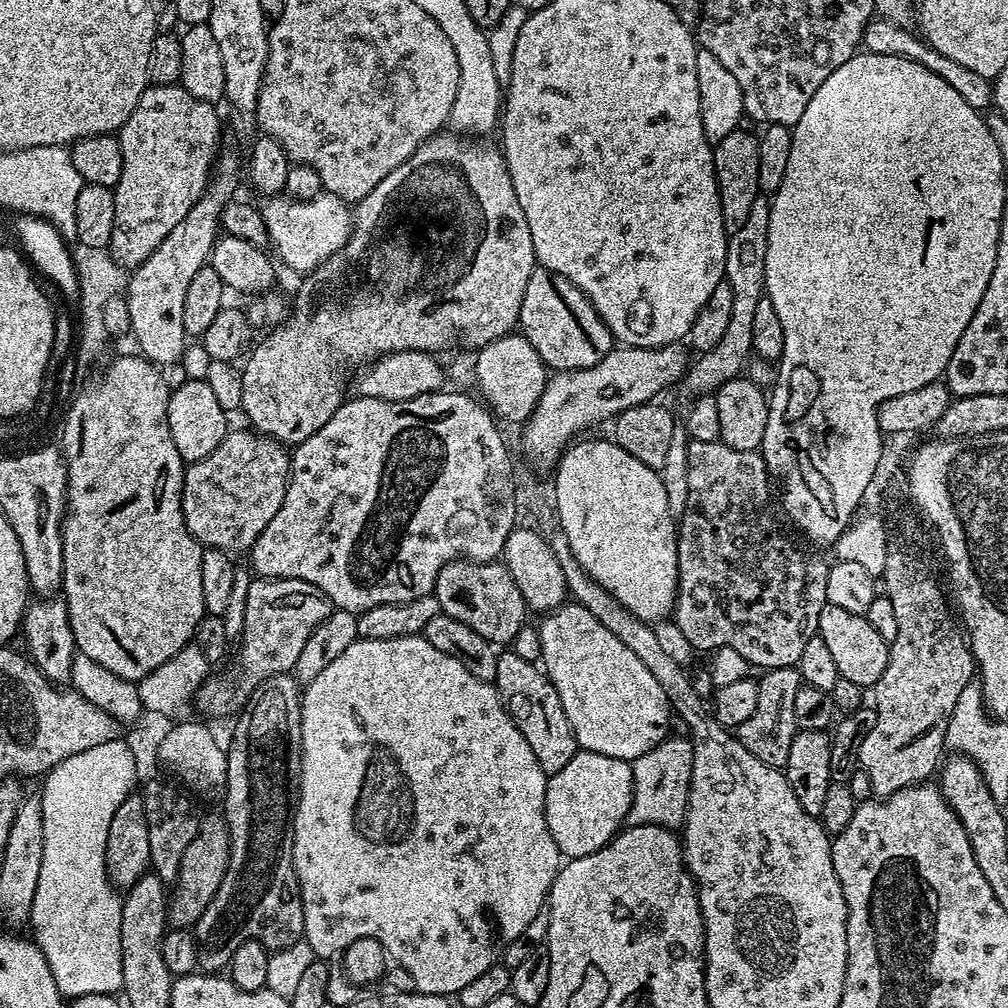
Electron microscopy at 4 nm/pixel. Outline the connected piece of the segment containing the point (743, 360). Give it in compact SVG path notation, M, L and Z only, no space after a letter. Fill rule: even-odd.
M767 199L756 200L754 206L750 206L746 223L728 237L724 278L730 286L730 294L734 294L734 307L730 313L730 322L726 325L726 335L718 342L718 346L714 346L714 350L709 352L699 353L689 363L687 372L680 379L678 391L685 402L697 400L700 396L711 396L726 382L737 379L745 371L753 355L754 310L758 307L758 302L766 296L766 246L770 234L771 209L771 203Z

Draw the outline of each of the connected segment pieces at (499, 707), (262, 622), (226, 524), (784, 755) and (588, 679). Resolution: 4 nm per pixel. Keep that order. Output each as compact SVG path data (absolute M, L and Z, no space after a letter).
M423 635L407 636L406 638L382 638L381 640L362 640L357 638L326 670L318 674L303 689L300 702L300 729L302 738L300 739L300 778L298 781L298 799L296 801L296 814L292 818L292 865L296 871L296 881L300 883L300 901L304 907L304 934L303 939L312 947L312 952L316 958L328 958L343 953L344 949L350 946L352 942L360 938L376 939L378 943L386 949L387 955L397 960L404 967L406 975L412 979L411 987L418 992L434 994L435 996L455 997L462 990L462 986L467 986L469 982L474 982L486 970L490 970L492 964L497 963L498 952L492 945L492 928L488 925L487 912L496 919L496 928L500 931L500 936L504 942L516 942L523 937L526 926L534 922L534 918L539 912L545 911L546 901L549 892L552 890L554 878L560 873L562 867L562 855L555 845L554 838L551 837L550 830L547 829L546 814L544 813L544 799L546 798L546 788L548 776L542 770L538 758L534 758L534 750L530 750L530 742L522 738L522 730L514 726L510 714L504 709L504 704L500 700L495 687L487 680L474 678L462 662L450 658L450 654L442 654L442 650L430 646L430 642L424 640Z
M253 579L246 594L244 633L238 641L240 672L244 675L244 680L240 676L209 675L204 685L196 691L194 708L204 716L231 717L239 713L255 685L283 672L291 673L295 669L298 654L302 654L302 646L306 646L306 638L314 634L314 630L333 610L332 601L310 582Z
M229 430L220 445L210 454L206 454L206 458L193 460L185 467L180 509L188 533L204 548L217 548L229 554L247 553L258 538L258 534L262 534L262 530L270 526L270 518L278 514L282 498L286 498L290 471L289 449L280 445L274 438L261 436L255 430L247 431Z
M795 667L769 669L761 676L763 677L759 677L757 681L758 701L754 712L746 722L735 729L734 734L759 761L771 768L783 769L788 765L791 743L798 731L794 718L794 703L802 681Z
M575 602L561 604L541 620L544 621L539 621L538 624L539 663L544 675L551 680L554 690L558 690L558 698L562 698L562 710L566 710L566 718L581 749L631 762L669 739L668 727L674 721L674 713L666 698L666 690L658 686L654 674L646 670L634 650L618 642L618 638L614 638L614 634L610 634L610 630L606 630L606 626L602 626L602 622L594 618L594 614L590 614L590 610Z

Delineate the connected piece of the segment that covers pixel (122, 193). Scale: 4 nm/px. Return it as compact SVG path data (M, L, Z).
M179 83L152 84L142 94L142 98L138 98L138 106L134 106L130 118L121 126L118 133L122 146L122 178L116 183L114 189L114 234L110 234L110 242L107 247L118 267L123 270L134 270L139 264L146 262L146 258L150 258L150 254L154 254L154 250L158 250L158 246L162 246L162 238L166 238L166 234L170 234L170 230L174 230L174 226L178 226L178 222L182 222L182 218L186 218L186 214L190 214L190 206L194 206L194 202L198 202L198 198L202 198L204 187L208 185L212 174L212 165L216 163L218 149L221 147L221 145L219 146L220 116L215 112L216 110L205 100L194 98L194 94L181 88Z

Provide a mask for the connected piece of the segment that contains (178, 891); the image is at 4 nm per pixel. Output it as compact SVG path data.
M219 811L212 812L201 819L198 834L194 834L194 842L190 842L190 846L186 846L186 854L182 854L182 866L178 866L178 878L168 901L168 924L172 928L191 929L198 922L198 918L206 914L206 906L210 906L214 894L218 894L218 886L222 886L222 878L226 876L229 862L228 823Z

